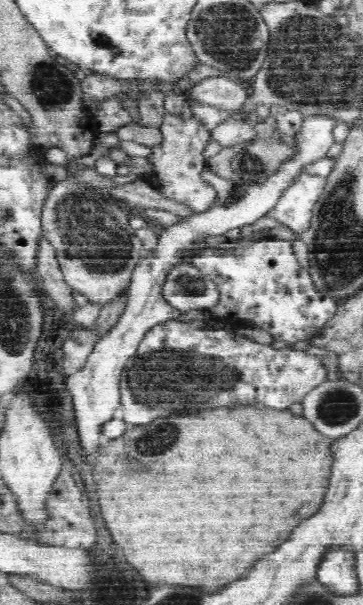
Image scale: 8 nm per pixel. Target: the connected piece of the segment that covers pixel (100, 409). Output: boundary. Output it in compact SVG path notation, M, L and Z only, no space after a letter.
M323 115L305 117L301 132L294 136L296 155L293 155L292 159L285 160L281 170L275 172L263 184L252 185L243 181L239 182L237 179L226 180L211 172L209 168L205 168L202 178L213 186L217 193L214 205L207 212L182 217L176 224L161 227L157 246L143 256L134 268L127 304L121 318L93 346L93 352L89 354L87 364L66 378L67 389L71 392L73 404L75 404L76 426L79 426L80 442L89 454L93 454L95 450L99 451L103 424L109 422L114 412L120 408L121 372L127 360L137 352L145 333L156 324L173 320L184 313L173 308L162 295L162 284L166 281L171 268L186 260L190 245L208 237L226 235L230 230L253 224L259 218L267 216L281 198L281 194L302 176L302 168L327 156L327 152L335 143L333 129L337 124L338 121L333 117Z

